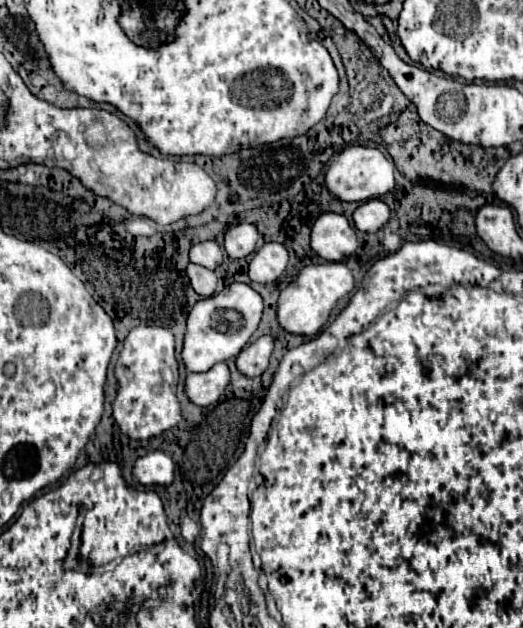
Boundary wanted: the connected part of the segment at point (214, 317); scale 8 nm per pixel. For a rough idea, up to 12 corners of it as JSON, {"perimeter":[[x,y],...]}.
{"perimeter":[[248,284],[202,298],[188,314],[182,362],[206,372],[258,328]]}

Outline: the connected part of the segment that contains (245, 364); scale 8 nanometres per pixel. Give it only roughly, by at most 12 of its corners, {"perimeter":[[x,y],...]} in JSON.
{"perimeter":[[270,336],[246,346],[236,358],[238,372],[248,378],[268,368]]}

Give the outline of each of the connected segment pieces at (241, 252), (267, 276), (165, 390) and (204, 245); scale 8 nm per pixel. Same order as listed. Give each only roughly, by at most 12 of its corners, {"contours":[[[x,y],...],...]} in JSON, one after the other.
{"contours":[[[238,224],[224,236],[230,258],[254,252],[258,230],[254,224]],[[268,242],[250,260],[252,282],[270,284],[286,270],[286,248]],[[128,332],[114,366],[122,434],[146,440],[180,422],[174,336]],[[198,242],[190,248],[190,262],[208,270],[222,264],[216,242]]]}

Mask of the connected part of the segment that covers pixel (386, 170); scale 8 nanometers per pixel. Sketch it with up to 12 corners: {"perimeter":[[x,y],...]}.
{"perimeter":[[348,146],[328,164],[326,188],[362,202],[394,188],[378,148]]}

